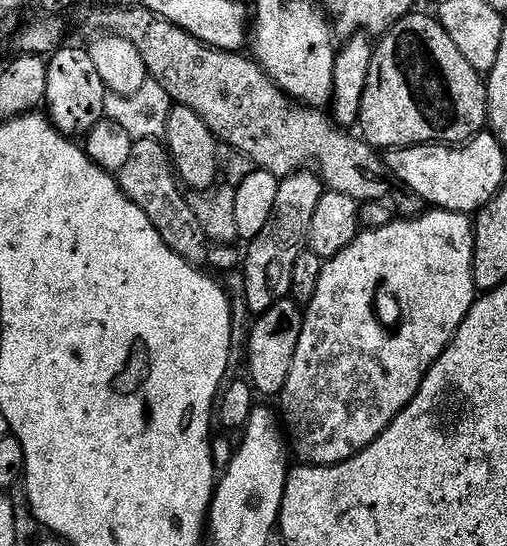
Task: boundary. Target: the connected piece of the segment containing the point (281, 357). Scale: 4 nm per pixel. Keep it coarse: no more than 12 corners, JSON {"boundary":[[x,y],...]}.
{"boundary":[[290,296],[247,338],[256,395],[282,395],[304,311]]}

